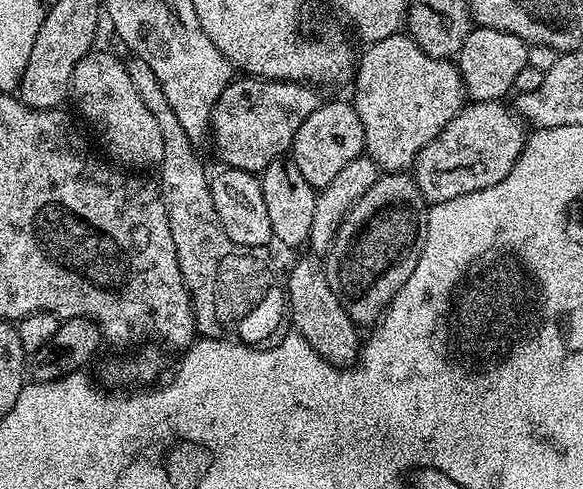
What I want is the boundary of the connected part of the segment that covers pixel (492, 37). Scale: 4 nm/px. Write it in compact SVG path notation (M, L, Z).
M484 26L472 28L457 55L459 75L466 97L473 102L498 102L506 99L506 94L510 95L514 91L517 72L528 66L527 47L528 43L509 32Z

